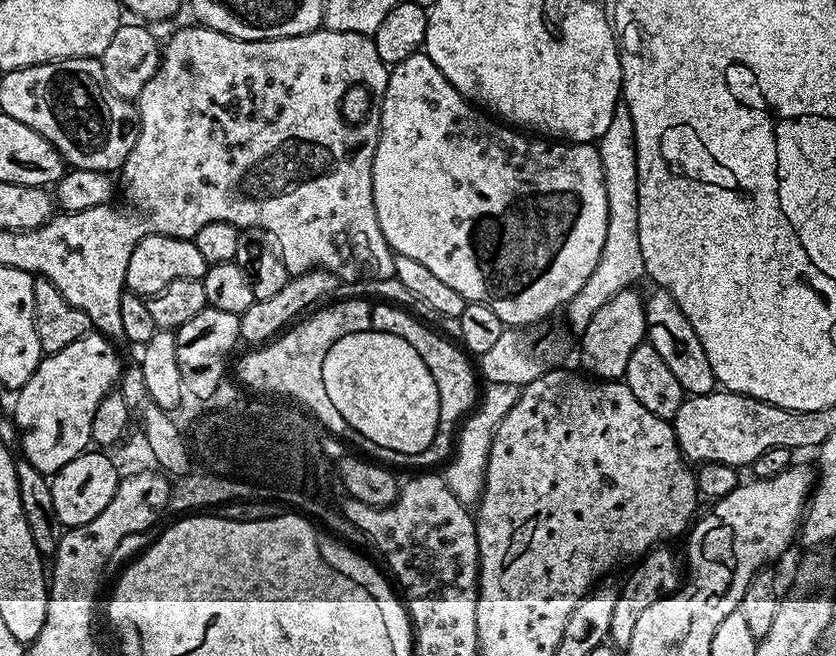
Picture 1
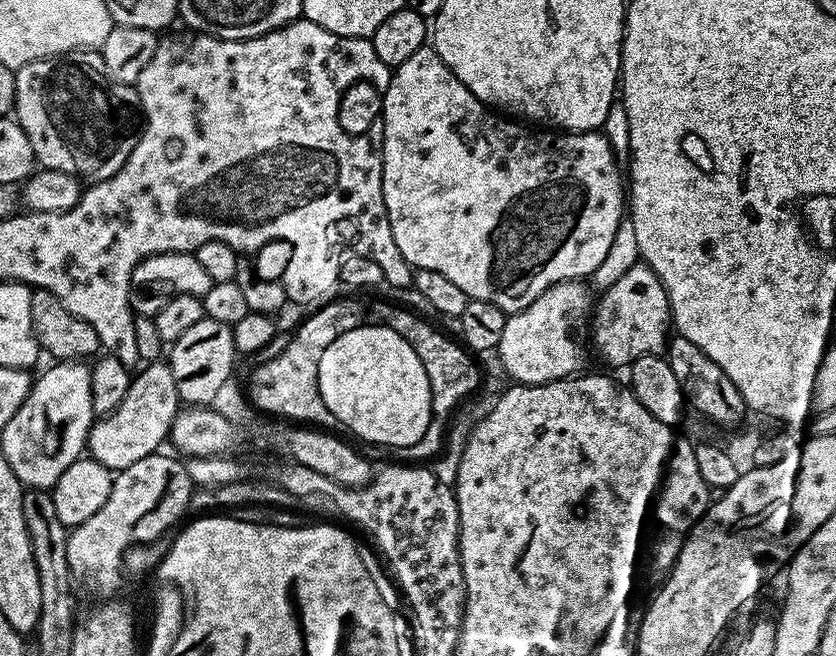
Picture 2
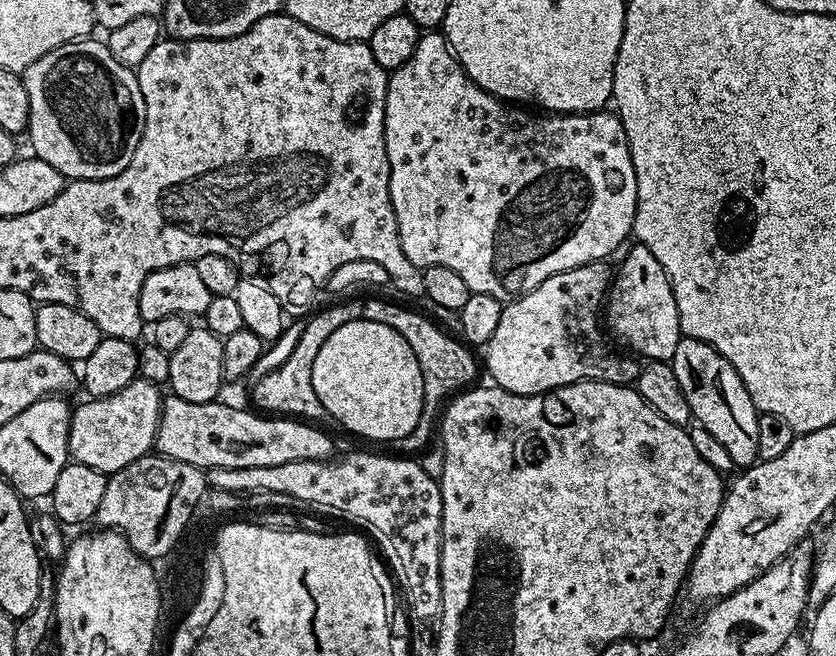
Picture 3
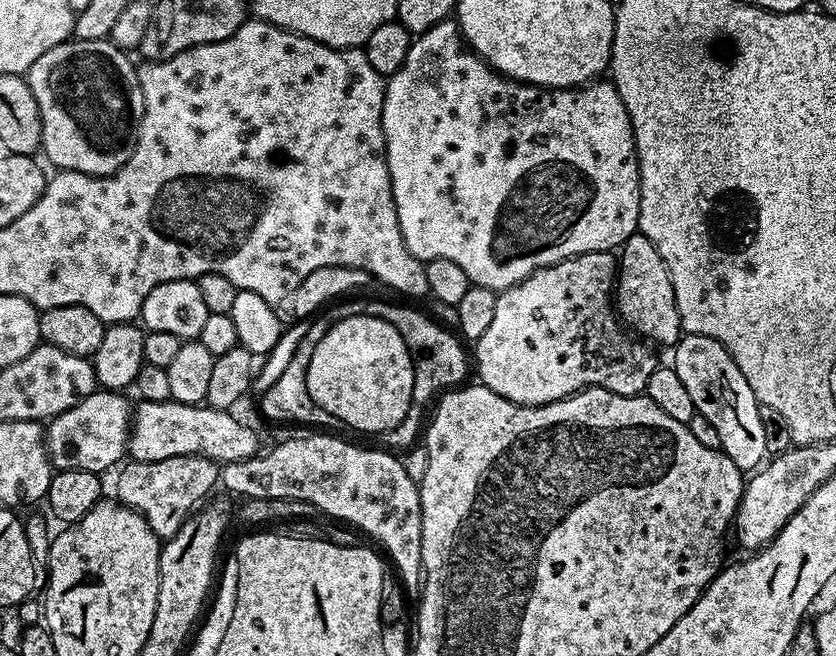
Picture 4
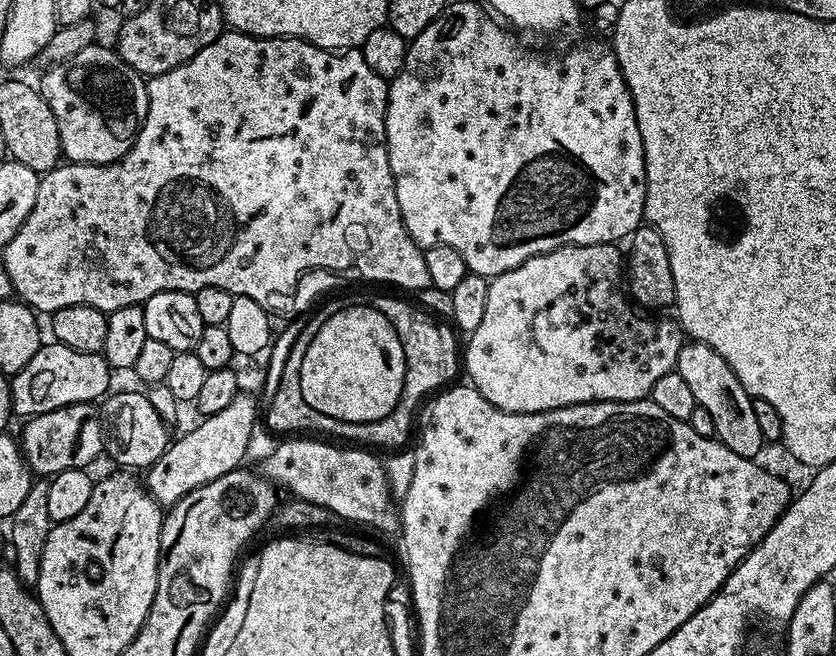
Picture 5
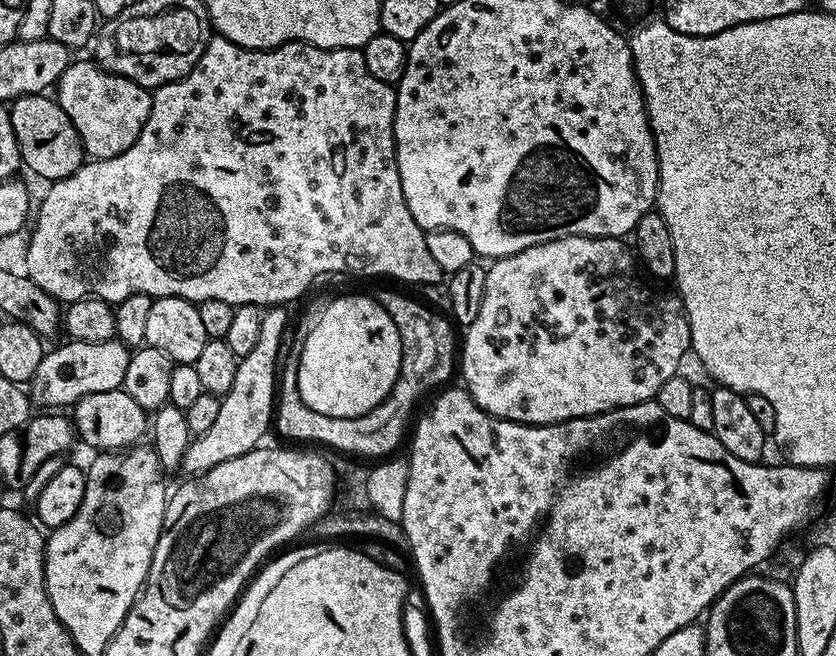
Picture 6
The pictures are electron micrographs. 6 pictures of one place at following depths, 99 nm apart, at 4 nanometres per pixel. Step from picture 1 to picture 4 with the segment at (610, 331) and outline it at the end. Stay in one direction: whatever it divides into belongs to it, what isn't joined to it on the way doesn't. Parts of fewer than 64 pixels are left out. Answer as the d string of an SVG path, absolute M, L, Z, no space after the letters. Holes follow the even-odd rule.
M640 231L626 238L626 242L618 249L614 307L619 319L637 337L653 345L674 346L679 342L682 329L678 306L674 298L674 282L670 282L670 270L666 270L666 262L662 262L662 254L654 250L654 242L650 242L650 238L643 236Z

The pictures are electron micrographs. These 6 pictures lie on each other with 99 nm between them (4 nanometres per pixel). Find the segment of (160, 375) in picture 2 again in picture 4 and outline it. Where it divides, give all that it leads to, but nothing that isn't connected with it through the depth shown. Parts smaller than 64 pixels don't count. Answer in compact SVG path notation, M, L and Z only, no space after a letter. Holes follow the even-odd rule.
M97 390L82 398L70 410L47 421L44 445L48 448L48 458L52 461L53 469L104 474L107 468L115 469L125 459L134 408L131 403L128 405L124 396L127 395L116 390Z

